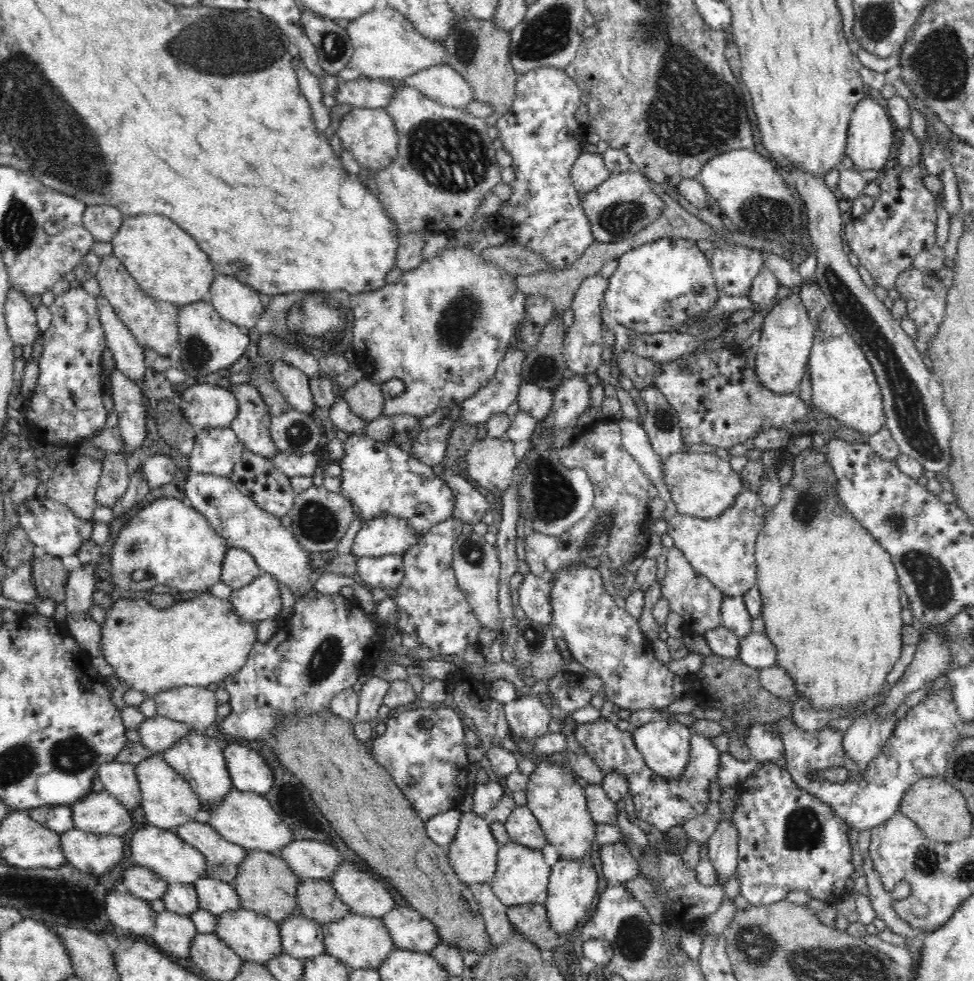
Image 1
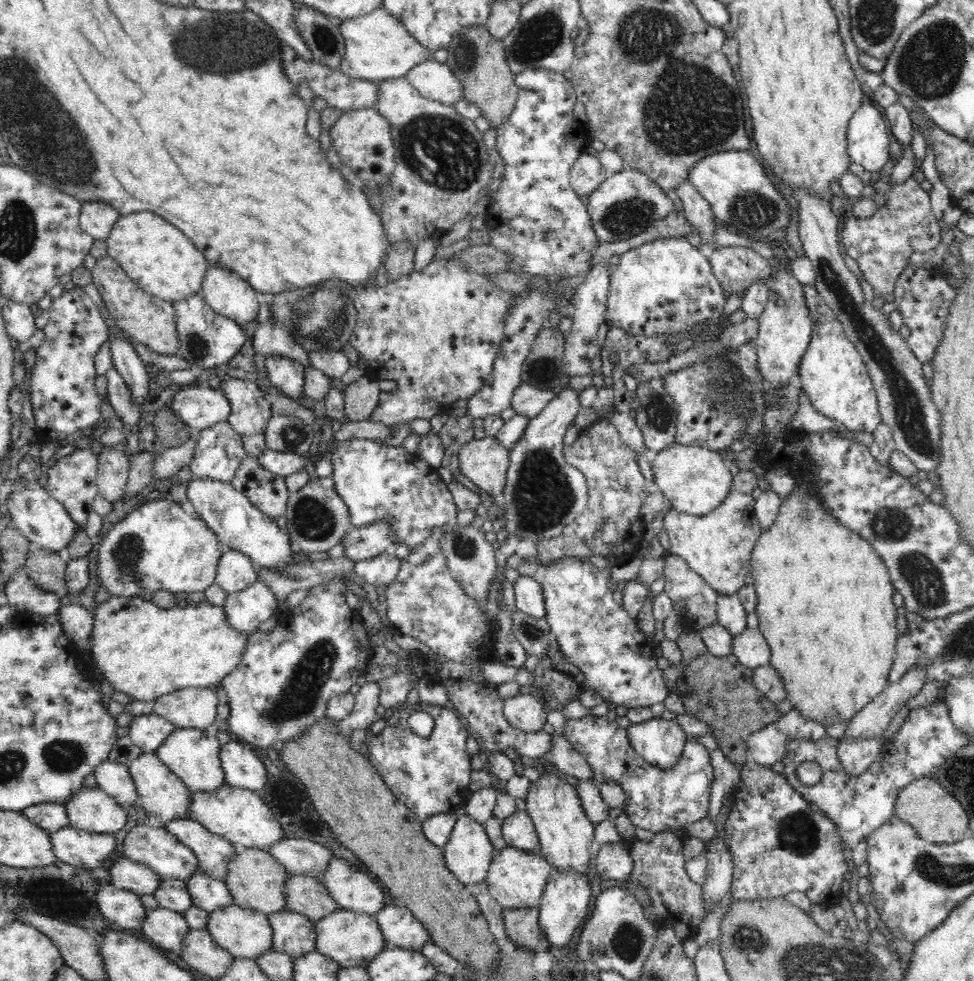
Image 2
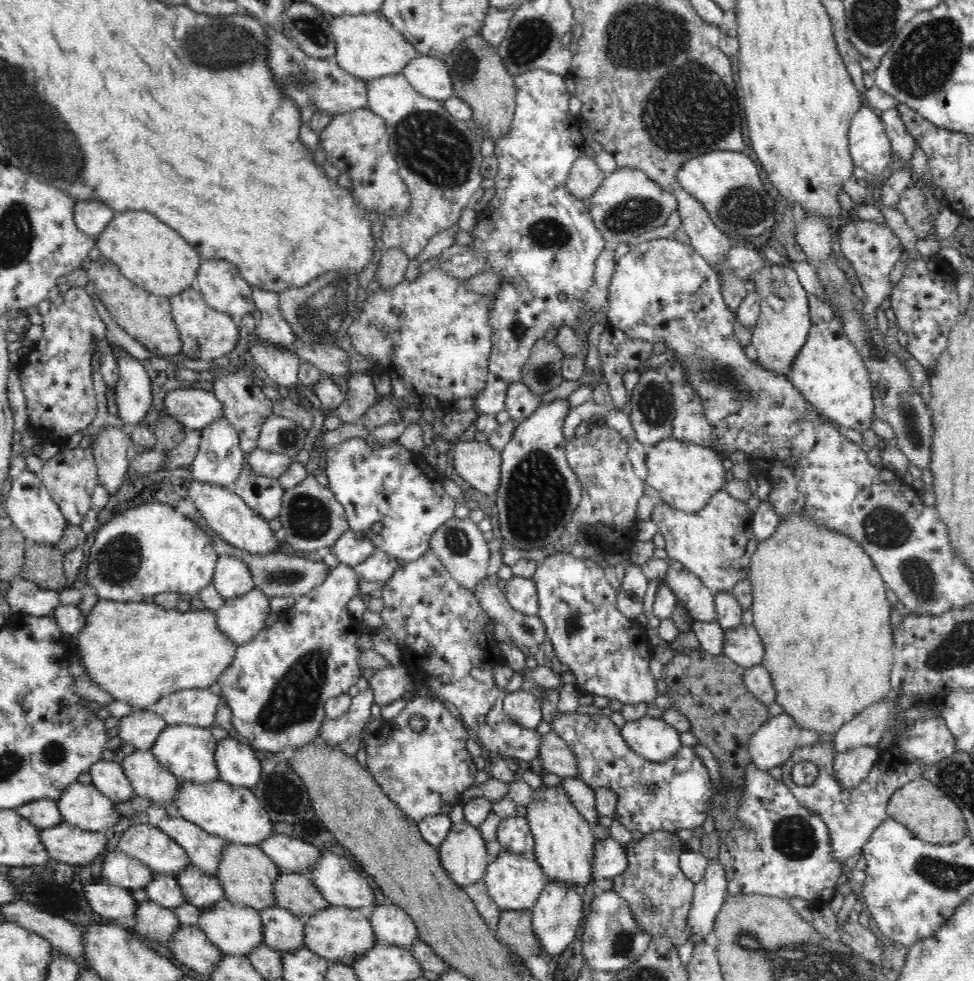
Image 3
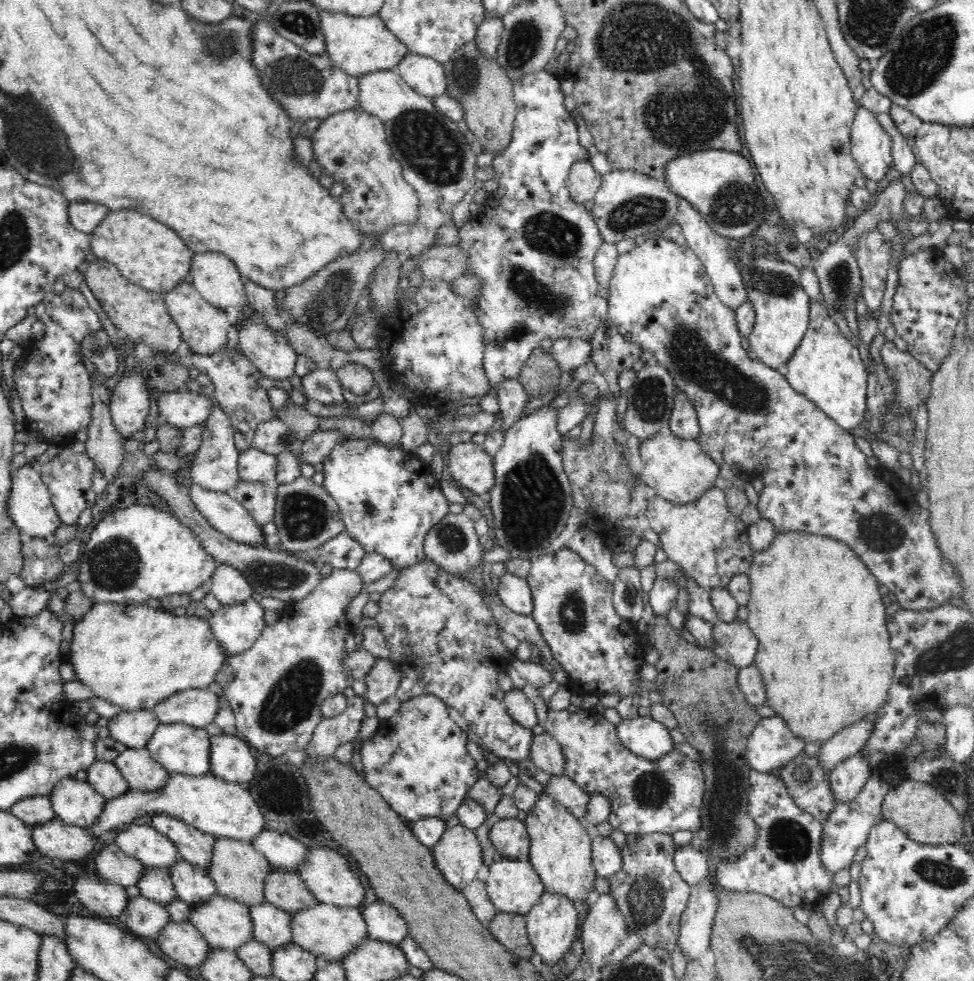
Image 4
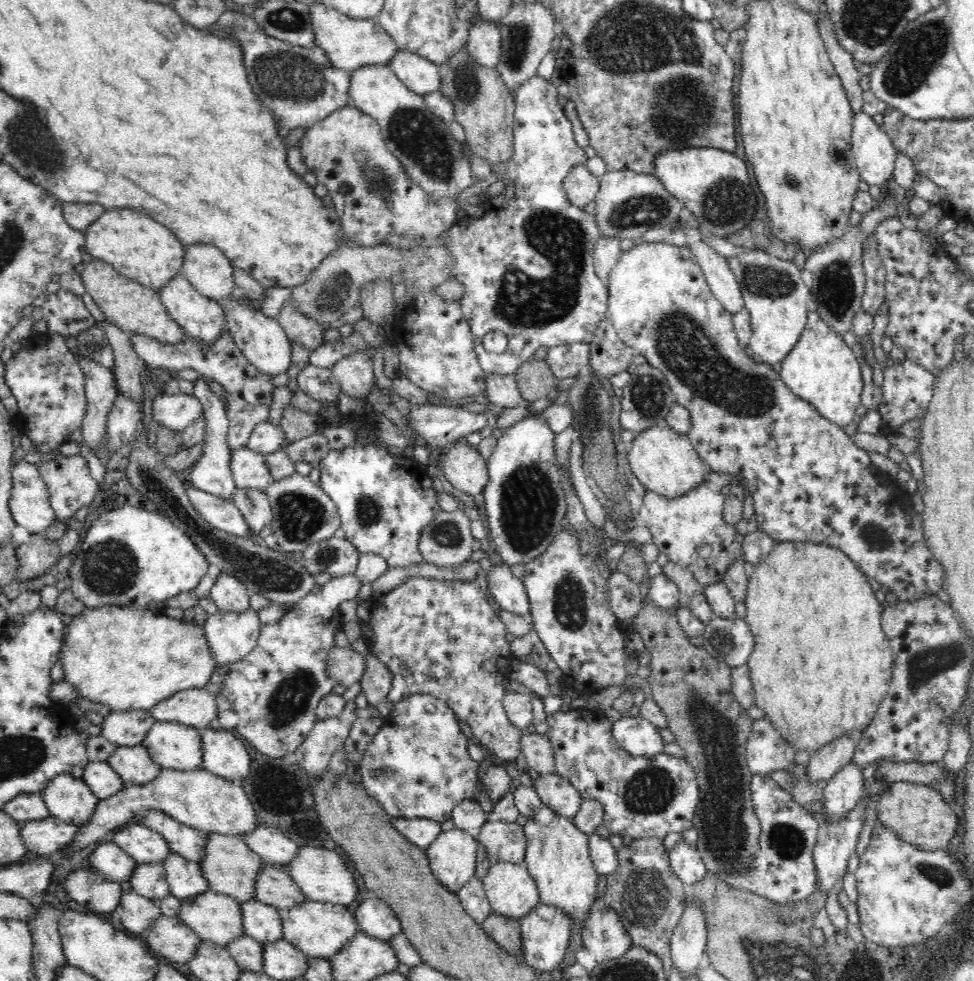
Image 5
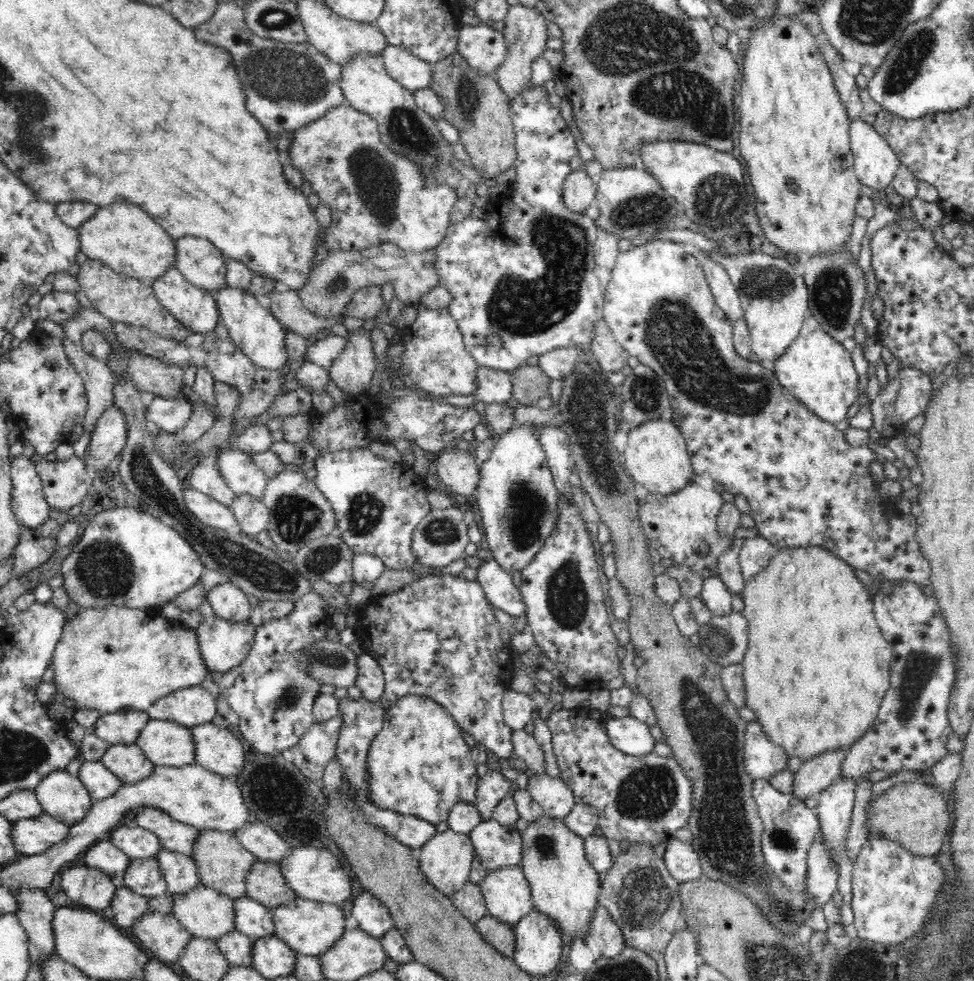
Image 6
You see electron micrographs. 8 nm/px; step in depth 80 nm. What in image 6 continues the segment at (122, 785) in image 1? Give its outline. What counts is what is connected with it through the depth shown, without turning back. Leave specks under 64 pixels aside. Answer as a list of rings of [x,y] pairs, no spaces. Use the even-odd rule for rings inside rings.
[[[84,761],[79,771],[79,780],[86,787],[92,801],[115,795],[124,784],[100,761]]]

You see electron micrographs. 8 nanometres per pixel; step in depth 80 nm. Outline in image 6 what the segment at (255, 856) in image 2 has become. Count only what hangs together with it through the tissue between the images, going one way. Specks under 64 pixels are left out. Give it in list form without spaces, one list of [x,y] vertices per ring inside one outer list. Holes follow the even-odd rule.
[[[214,829],[198,830],[191,857],[196,863],[200,882],[204,886],[233,899],[244,897],[244,876],[256,858],[240,844],[240,841],[236,840],[233,833]]]

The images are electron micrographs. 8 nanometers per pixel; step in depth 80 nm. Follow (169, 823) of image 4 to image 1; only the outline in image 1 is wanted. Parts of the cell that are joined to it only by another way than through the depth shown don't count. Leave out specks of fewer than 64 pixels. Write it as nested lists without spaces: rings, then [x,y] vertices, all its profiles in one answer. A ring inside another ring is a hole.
[[[184,822],[175,831],[204,855],[205,876],[229,883],[236,878],[238,864],[246,858],[243,846],[228,842],[206,822]]]

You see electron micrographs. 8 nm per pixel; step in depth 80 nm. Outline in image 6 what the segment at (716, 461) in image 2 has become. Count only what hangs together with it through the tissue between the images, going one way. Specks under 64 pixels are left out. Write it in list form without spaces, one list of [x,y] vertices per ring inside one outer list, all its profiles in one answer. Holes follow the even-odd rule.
[[[655,419],[631,427],[622,456],[627,474],[653,493],[674,494],[682,490],[692,478],[692,463],[684,437],[672,421]]]

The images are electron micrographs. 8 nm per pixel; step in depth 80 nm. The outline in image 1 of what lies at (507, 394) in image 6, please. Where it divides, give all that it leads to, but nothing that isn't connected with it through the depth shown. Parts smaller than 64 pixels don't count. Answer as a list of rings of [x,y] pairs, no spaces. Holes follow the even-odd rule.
[[[523,381],[520,385],[516,403],[518,410],[532,415],[537,422],[548,414],[553,402],[554,390],[540,388],[536,384]]]

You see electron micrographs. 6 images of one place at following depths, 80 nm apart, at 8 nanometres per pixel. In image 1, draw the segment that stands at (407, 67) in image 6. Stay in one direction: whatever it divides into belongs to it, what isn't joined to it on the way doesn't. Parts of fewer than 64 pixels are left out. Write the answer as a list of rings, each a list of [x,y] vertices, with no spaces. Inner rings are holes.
[[[446,63],[422,68],[407,76],[404,82],[444,106],[463,109],[473,101],[470,85]]]

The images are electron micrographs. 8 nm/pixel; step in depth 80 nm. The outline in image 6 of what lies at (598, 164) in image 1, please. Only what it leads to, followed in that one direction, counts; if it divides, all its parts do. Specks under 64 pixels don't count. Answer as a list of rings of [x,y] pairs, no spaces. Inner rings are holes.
[[[584,170],[570,174],[563,185],[564,205],[574,213],[585,214],[596,197],[597,182]]]

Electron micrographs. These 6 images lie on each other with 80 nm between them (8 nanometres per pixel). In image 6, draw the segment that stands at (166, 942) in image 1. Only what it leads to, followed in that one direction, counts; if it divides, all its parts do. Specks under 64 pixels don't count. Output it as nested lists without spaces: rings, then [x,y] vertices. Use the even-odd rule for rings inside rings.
[[[126,885],[116,886],[114,898],[111,898],[109,906],[112,909],[112,923],[120,929],[128,929],[149,911],[148,899],[136,894]]]

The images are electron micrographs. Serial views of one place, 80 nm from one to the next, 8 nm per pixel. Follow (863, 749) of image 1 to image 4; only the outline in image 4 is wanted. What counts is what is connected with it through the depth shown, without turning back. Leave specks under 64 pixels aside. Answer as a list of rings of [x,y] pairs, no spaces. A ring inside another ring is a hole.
[[[856,753],[852,758],[840,762],[829,774],[830,791],[834,801],[851,803],[870,778],[869,760]]]

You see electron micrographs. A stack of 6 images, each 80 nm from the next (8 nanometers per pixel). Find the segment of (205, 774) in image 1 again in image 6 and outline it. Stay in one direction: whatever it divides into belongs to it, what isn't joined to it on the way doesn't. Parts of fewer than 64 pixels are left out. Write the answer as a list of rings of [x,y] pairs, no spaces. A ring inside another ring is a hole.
[[[150,719],[135,743],[155,766],[182,766],[196,761],[192,731],[174,721]]]

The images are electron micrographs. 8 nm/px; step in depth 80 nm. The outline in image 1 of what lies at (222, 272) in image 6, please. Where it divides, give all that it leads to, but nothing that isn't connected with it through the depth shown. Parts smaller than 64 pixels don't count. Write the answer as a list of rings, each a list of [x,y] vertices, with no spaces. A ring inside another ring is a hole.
[[[216,274],[210,288],[210,302],[216,312],[236,326],[248,330],[256,326],[265,312],[259,293],[226,274]]]

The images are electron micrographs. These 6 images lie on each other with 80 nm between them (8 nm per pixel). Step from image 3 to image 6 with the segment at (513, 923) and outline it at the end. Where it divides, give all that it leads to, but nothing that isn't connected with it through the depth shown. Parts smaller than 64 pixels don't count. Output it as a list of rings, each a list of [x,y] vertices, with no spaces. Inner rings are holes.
[[[489,916],[480,918],[480,921],[476,921],[474,926],[484,941],[504,956],[512,957],[515,944],[513,927]]]

